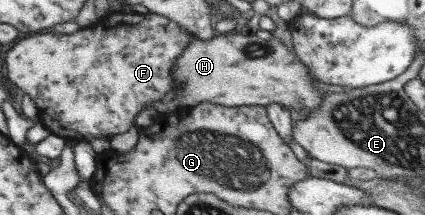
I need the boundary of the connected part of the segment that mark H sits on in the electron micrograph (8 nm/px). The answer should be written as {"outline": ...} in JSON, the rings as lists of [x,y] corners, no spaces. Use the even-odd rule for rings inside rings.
{"outline":[[[232,33],[220,34],[202,40],[192,37],[192,41],[182,49],[172,65],[172,79],[186,85],[178,87],[178,101],[188,109],[200,102],[210,102],[224,107],[240,105],[270,105],[280,103],[290,111],[307,111],[312,113],[320,107],[324,92],[312,84],[308,68],[298,60],[296,54],[276,40],[260,39],[255,33],[245,35]]]}

